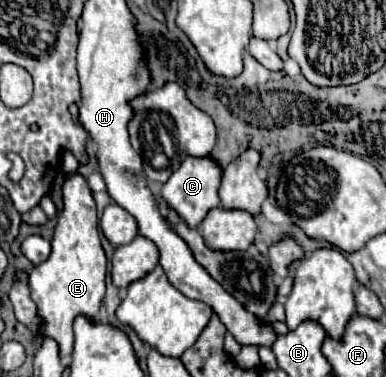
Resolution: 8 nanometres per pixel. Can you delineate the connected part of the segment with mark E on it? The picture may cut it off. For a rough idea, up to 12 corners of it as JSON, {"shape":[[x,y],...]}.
{"shape":[[79,173],[63,185],[51,255],[29,275],[33,343],[73,351],[77,315],[97,321],[107,259]]}

